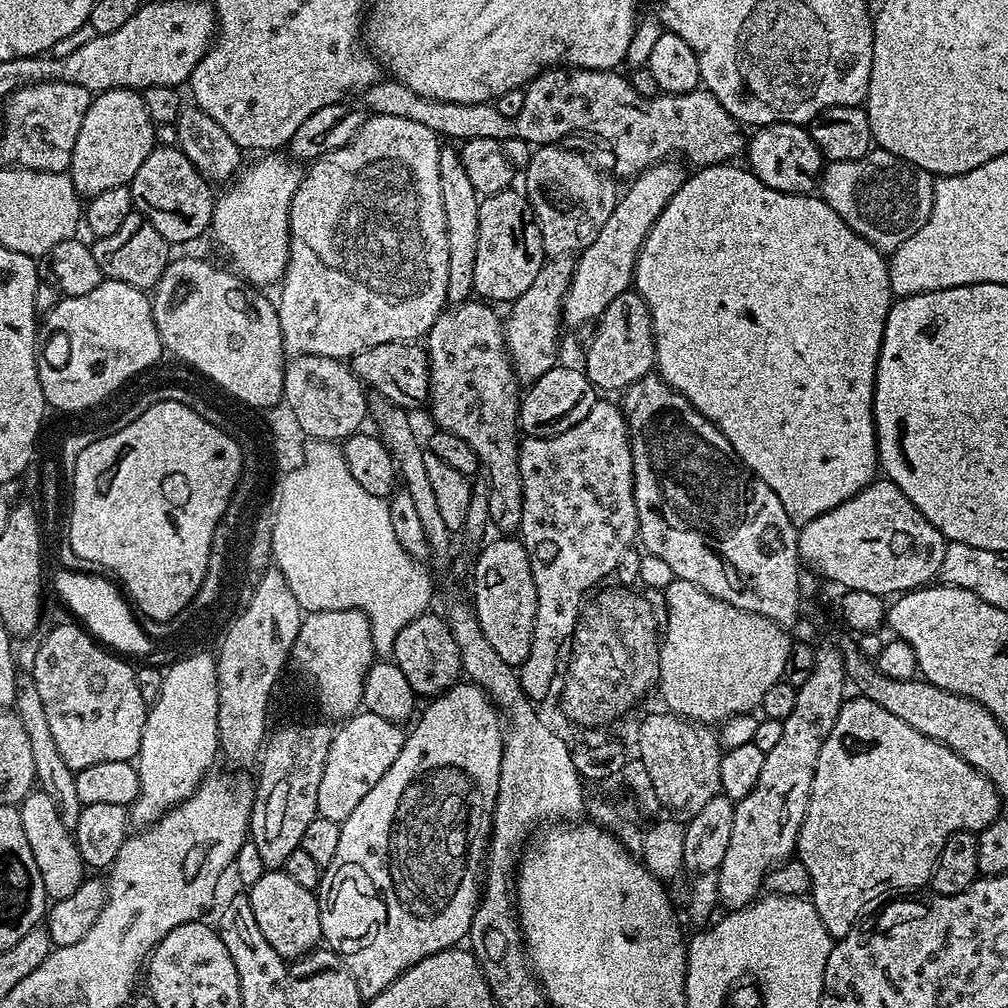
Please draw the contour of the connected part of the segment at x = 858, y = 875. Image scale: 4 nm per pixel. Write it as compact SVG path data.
M859 694L845 699L843 706L838 710L838 722L834 722L834 730L822 742L822 754L818 754L818 766L814 770L814 782L810 790L810 802L806 806L806 818L800 827L798 842L796 843L795 855L810 870L810 882L812 891L810 899L812 905L818 910L818 918L822 918L822 926L834 938L850 934L850 930L857 927L860 911L867 906L871 900L884 896L887 892L896 892L899 888L920 888L932 879L932 871L936 868L936 860L942 854L942 846L955 832L981 832L990 822L994 822L1001 815L1000 803L1002 797L996 788L981 772L966 762L954 750L950 750L945 744L939 744L934 738L926 738L926 734L918 734L914 726L906 726L902 718L890 714L890 710L882 710L878 702L870 702L866 697Z

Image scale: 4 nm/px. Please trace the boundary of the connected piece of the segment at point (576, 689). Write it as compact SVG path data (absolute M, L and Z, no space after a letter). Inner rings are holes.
M613 587L605 592L597 591L591 597L593 600L589 599L581 607L580 616L570 632L570 640L573 640L572 661L568 664L568 677L560 692L560 708L565 718L576 724L589 724L592 728L626 715L651 688L653 691L657 687L660 679L662 632L658 624L656 628L656 612L651 602L631 587Z

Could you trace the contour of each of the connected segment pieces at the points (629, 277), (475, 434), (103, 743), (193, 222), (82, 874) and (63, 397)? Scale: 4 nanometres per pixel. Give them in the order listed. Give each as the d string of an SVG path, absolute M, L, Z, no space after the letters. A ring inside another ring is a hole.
M669 158L659 164L650 166L639 172L631 181L628 189L623 189L617 199L610 218L606 218L606 226L598 230L598 238L586 246L586 250L575 257L575 268L572 281L563 298L563 323L572 328L580 328L583 324L591 325L618 298L618 294L629 291L636 278L638 254L662 210L682 190L686 179L685 165ZM681 164L681 165L680 165Z
M456 302L451 306L445 307L440 316L434 322L426 337L426 351L428 354L428 369L430 370L430 409L432 408L432 420L436 423L435 427L441 432L458 434L458 438L464 439L478 454L483 471L486 473L486 479L489 484L489 510L491 512L491 527L497 528L497 533L512 534L520 528L522 522L522 506L524 505L524 487L522 486L522 474L520 473L520 442L521 433L518 431L520 423L520 401L522 399L521 389L518 387L516 372L512 366L512 360L508 355L507 338L505 336L505 321L502 316L495 312L493 305L488 302Z
M73 623L60 624L45 634L44 641L41 639L36 645L34 666L30 670L46 709L58 754L62 754L62 762L74 770L95 766L98 762L135 761L140 754L146 715L144 699L138 694L136 668L128 665L127 659L97 643L79 623Z
M157 146L138 166L130 185L135 211L154 222L154 230L166 238L169 245L188 244L207 233L212 226L213 185L192 165L190 158L176 146Z
M33 790L26 799L20 801L22 830L26 833L26 843L34 853L34 863L38 865L38 874L42 874L42 886L46 886L49 901L70 898L78 886L86 879L86 865L82 854L78 854L76 837L71 829L58 818L58 806L50 799L50 794Z
M104 279L98 286L94 286L94 290L90 290L90 294L82 294L81 296L64 296L53 306L48 312L48 321L43 321L42 328L48 332L52 332L48 336L48 341L43 341L42 354L36 358L36 377L42 382L42 390L44 391L45 401L49 405L52 404L60 412L80 412L83 408L92 408L95 404L100 404L108 395L115 393L117 390L125 387L131 376L136 376L139 372L147 370L151 364L156 364L160 360L160 352L162 353L162 345L160 335L156 329L156 323L152 317L152 301L149 293L143 288L135 288L126 282L118 282L117 280Z

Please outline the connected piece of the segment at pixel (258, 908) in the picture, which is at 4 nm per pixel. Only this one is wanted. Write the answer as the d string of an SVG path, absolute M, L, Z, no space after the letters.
M266 870L258 882L250 885L246 895L254 910L254 919L258 921L258 930L262 930L262 938L266 938L266 942L278 950L285 962L295 962L307 956L321 943L320 901L317 893L294 882L290 874L282 870Z

